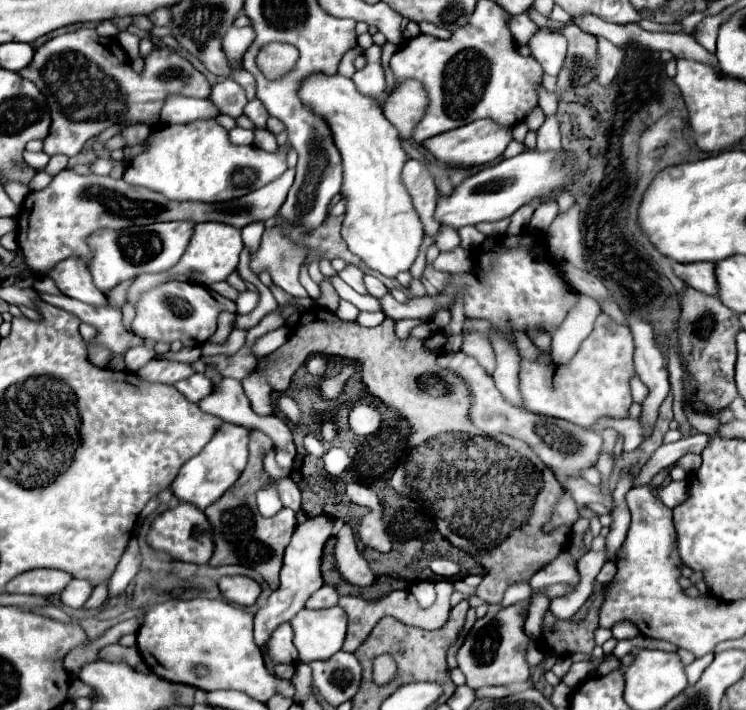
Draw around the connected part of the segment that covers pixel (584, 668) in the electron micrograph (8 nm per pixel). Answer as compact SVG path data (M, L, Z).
M605 657L602 658L602 660L581 661L578 662L578 664L574 664L574 666L568 670L568 674L562 678L562 682L568 684L570 688L576 688L580 682L586 680L586 676L588 676L591 671L598 668L604 659Z

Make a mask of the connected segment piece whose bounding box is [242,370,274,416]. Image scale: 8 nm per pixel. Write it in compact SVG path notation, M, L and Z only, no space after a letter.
M254 370L250 376L246 376L242 380L242 386L244 386L244 394L248 396L248 400L250 402L256 402L256 414L268 416L268 414L274 412L274 406L270 402L272 388L268 386L266 378L262 378L258 374L258 370Z

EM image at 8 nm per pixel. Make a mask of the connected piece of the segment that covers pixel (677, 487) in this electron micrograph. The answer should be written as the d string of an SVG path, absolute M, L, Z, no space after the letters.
M689 480L670 482L668 486L659 489L658 492L662 502L669 507L674 509L676 506L685 502L689 497Z

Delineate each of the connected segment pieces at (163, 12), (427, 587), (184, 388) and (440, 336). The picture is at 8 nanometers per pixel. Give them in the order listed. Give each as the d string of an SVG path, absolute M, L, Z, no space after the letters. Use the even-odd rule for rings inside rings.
M160 8L160 10L156 10L156 12L152 12L152 14L146 14L148 16L148 20L154 24L154 26L166 26L168 22L170 22L170 12L166 10L166 8Z
M414 582L410 586L410 592L418 598L420 606L430 606L434 602L434 598L436 598L434 582Z
M192 374L190 378L176 382L174 386L176 386L190 402L200 402L202 398L206 398L206 396L214 390L212 382L210 382L204 374Z
M436 332L434 336L430 336L428 340L424 340L424 348L432 350L432 352L442 352L446 344L446 334L444 332Z

